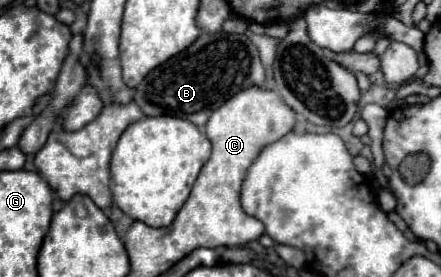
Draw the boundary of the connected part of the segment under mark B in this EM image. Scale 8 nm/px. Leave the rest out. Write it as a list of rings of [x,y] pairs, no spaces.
[[[201,34],[187,50],[169,58],[165,64],[157,66],[147,78],[137,86],[137,104],[145,116],[177,116],[187,118],[195,126],[203,128],[213,110],[223,106],[237,92],[263,86],[265,68],[259,60],[257,46],[245,34]]]

